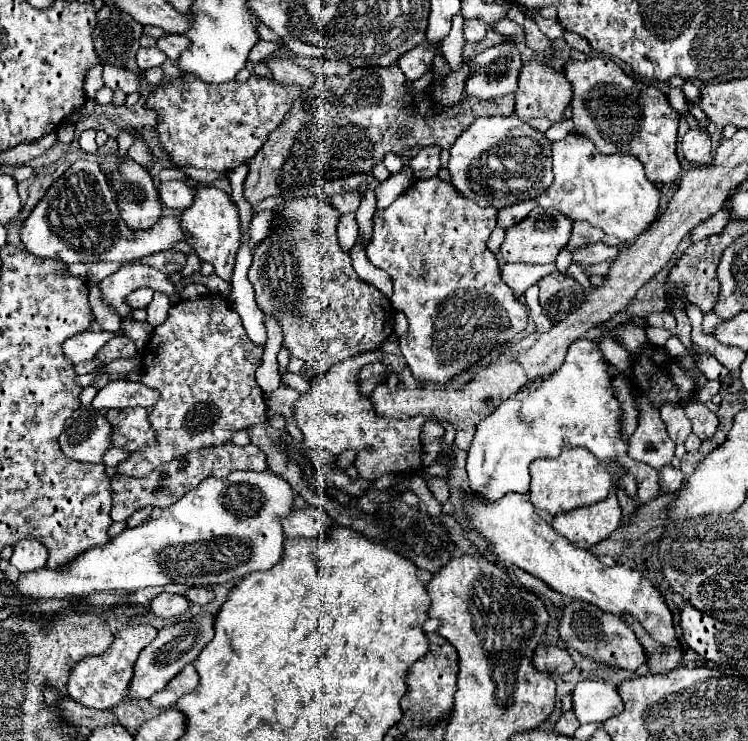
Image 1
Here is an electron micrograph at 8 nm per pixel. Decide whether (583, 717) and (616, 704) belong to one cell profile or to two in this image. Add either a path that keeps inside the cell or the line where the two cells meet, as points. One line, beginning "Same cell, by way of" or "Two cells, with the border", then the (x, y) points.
Same cell, by way of (599, 708)

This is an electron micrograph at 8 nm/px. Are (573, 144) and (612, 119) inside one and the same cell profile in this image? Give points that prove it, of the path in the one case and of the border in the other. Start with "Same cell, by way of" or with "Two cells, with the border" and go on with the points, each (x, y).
Two cells, with the border (575, 132), (588, 136), (588, 139), (592, 140), (592, 143), (594, 143), (596, 149), (602, 155), (633, 155), (644, 166), (646, 177), (656, 184)

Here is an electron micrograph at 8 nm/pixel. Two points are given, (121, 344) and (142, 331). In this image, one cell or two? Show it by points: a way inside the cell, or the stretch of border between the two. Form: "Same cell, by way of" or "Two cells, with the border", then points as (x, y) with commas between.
Two cells, with the border (125, 333), (128, 334), (128, 337), (130, 337), (130, 339), (134, 340), (136, 349), (138, 349), (138, 351), (141, 354)

